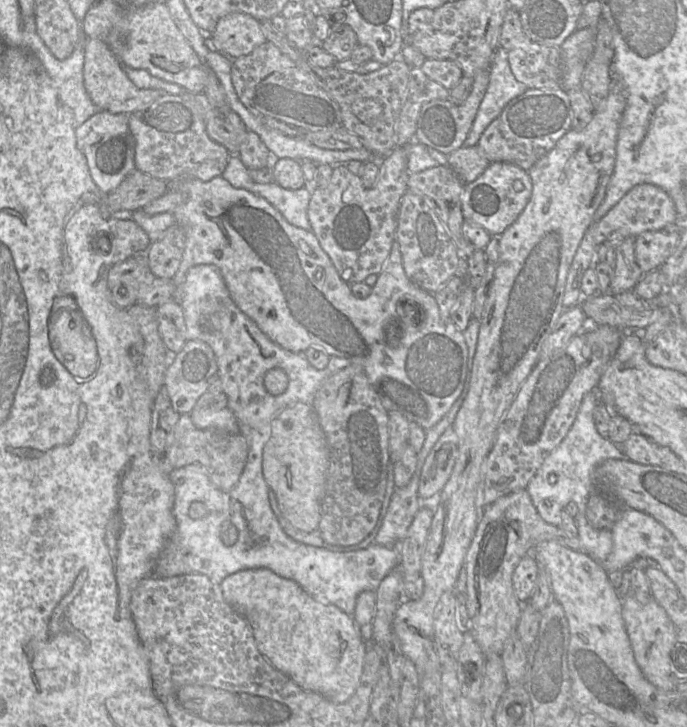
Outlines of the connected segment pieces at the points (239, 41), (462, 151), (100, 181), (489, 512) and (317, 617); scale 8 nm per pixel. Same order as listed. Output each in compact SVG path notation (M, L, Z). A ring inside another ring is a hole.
M240 12L230 13L221 18L210 33L209 39L214 50L228 58L246 56L267 42L260 21Z
M477 146L461 147L447 155L447 166L464 182L475 181L490 165Z
M99 111L75 131L77 148L86 159L94 183L105 194L114 191L135 170L136 141L129 130L128 115Z
M525 489L500 497L485 507L475 535L466 552L466 607L471 620L470 635L483 653L501 655L505 642L514 632L523 604L514 595L513 572L522 558L544 541L556 541L562 546L584 552L578 536L568 534L560 527L546 523L537 512Z
M267 568L247 569L233 573L220 583L222 595L225 601L238 613L243 615L249 622L256 646L259 652L269 661L269 663L278 671L287 675L300 688L305 691L318 693L333 703L342 704L347 702L355 693L364 670L364 660L368 649L368 644L361 637L358 625L355 623L352 616L346 614L341 609L332 604L324 604L309 595L299 584L295 581L283 578Z

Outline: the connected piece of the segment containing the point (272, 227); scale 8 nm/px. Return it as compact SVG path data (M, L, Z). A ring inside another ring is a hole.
M222 176L209 181L176 180L168 182L168 189L187 195L186 201L172 213L186 237L179 270L172 278L176 286L183 283L193 266L212 265L220 272L233 302L274 343L294 353L308 348L322 350L330 357L345 358L351 365L361 365L388 413L399 412L425 431L448 413L463 390L468 347L463 332L451 319L441 317L434 294L407 277L396 241L370 295L361 299L355 297L350 284L340 278L315 234L291 225L266 199L245 189L234 188ZM414 305L425 315L425 322L411 317Z

